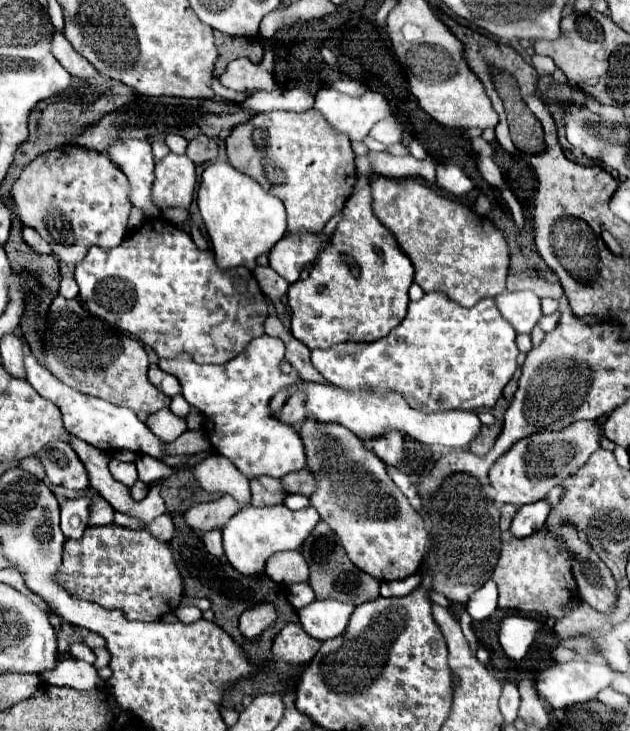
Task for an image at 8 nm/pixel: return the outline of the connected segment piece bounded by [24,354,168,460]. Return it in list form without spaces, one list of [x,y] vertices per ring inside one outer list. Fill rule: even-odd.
[[[32,354],[24,358],[24,370],[26,370],[26,380],[32,384],[32,388],[62,410],[64,426],[72,436],[103,451],[114,452],[114,450],[129,449],[140,452],[140,454],[148,454],[158,460],[168,456],[164,450],[166,444],[144,422],[140,422],[132,410],[116,408],[110,402],[82,394],[66,386],[52,372],[48,372],[42,364],[38,364],[38,360]]]

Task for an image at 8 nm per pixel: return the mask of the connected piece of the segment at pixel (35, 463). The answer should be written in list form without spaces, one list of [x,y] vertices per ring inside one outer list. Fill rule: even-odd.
[[[38,456],[26,458],[26,460],[20,464],[20,468],[22,468],[22,470],[24,470],[24,468],[26,468],[26,470],[30,470],[30,472],[32,472],[36,478],[40,478],[42,481],[46,476],[44,468],[42,468],[42,464],[40,464],[40,458],[38,458]]]

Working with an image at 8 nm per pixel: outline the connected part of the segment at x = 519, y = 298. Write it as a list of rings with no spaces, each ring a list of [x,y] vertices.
[[[532,290],[502,292],[496,296],[496,304],[500,308],[500,314],[514,326],[516,332],[530,334],[530,330],[542,318],[540,298]]]

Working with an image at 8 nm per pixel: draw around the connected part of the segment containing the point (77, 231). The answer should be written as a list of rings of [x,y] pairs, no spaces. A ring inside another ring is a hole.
[[[62,146],[40,154],[30,162],[12,186],[14,210],[26,226],[32,226],[52,246],[52,254],[68,264],[84,260],[90,246],[116,248],[128,232],[130,184],[104,152]]]

